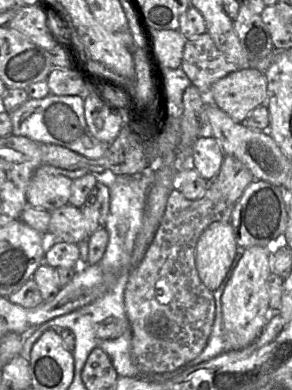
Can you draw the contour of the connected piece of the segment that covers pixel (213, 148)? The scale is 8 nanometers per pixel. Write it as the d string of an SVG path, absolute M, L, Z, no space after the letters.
M210 134L198 137L191 147L192 167L207 181L218 174L225 154L219 142Z

